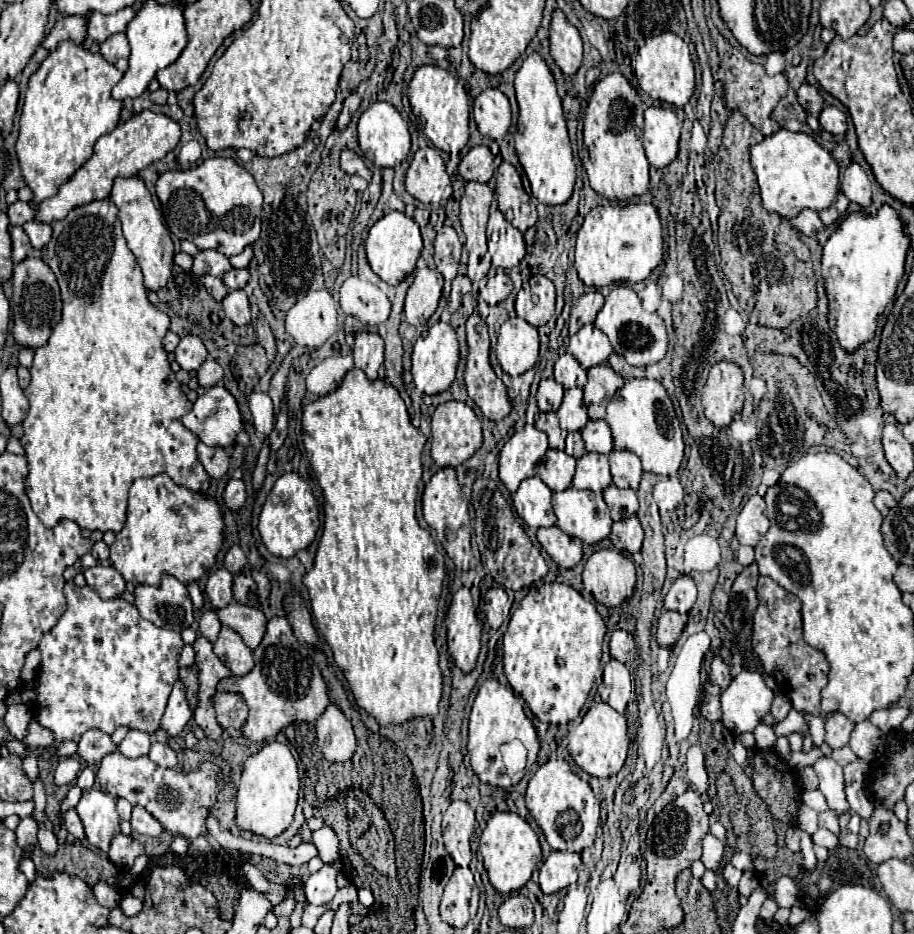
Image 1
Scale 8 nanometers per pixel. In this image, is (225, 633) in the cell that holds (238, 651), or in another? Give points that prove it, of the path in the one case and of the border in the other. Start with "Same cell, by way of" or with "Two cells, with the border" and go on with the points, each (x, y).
Same cell, by way of (237, 640)

